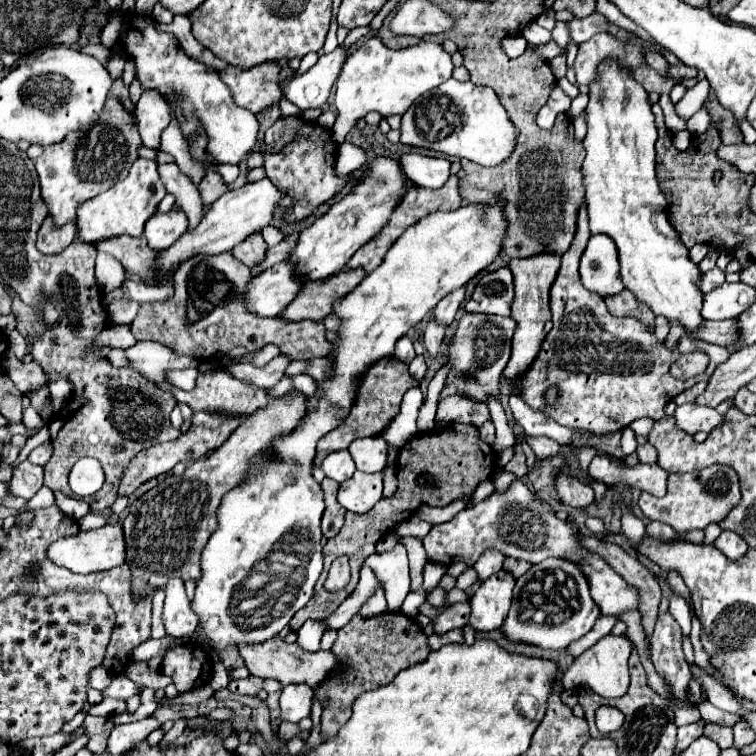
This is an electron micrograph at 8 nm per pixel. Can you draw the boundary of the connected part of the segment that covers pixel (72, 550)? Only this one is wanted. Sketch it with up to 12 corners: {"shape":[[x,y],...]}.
{"shape":[[119,523],[51,543],[49,559],[77,573],[125,563]]}

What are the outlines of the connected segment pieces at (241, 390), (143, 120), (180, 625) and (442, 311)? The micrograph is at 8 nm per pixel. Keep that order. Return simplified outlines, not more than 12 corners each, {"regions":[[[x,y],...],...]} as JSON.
{"regions":[[[227,369],[197,377],[193,391],[173,387],[193,411],[247,417],[269,403],[267,389]],[[143,91],[137,123],[143,145],[159,149],[169,125],[169,105],[157,91]],[[169,579],[163,607],[167,635],[191,635],[191,611],[185,581]],[[465,287],[439,301],[435,323],[449,325],[465,297]]]}

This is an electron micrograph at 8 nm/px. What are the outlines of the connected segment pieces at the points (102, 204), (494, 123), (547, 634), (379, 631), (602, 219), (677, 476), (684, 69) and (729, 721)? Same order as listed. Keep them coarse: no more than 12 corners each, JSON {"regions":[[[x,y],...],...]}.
{"regions":[[[139,157],[123,181],[79,207],[89,243],[141,237],[167,191],[157,161]],[[443,83],[407,109],[401,143],[487,167],[515,127],[495,91]],[[553,557],[517,579],[501,631],[561,649],[601,611],[581,567]],[[355,615],[313,689],[333,739],[361,693],[431,653],[415,619]],[[591,83],[591,233],[623,283],[693,337],[701,271],[667,221],[647,91]],[[731,467],[671,473],[639,507],[683,533],[719,523],[741,501]],[[684,64],[671,65],[669,75],[677,83],[696,78],[698,70]],[[707,701],[699,703],[705,723],[733,727],[739,723],[737,715],[719,711]]]}

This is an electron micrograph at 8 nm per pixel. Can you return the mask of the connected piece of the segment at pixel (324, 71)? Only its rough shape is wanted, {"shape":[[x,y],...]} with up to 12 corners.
{"shape":[[339,45],[305,73],[283,95],[301,111],[327,103],[351,47]]}

